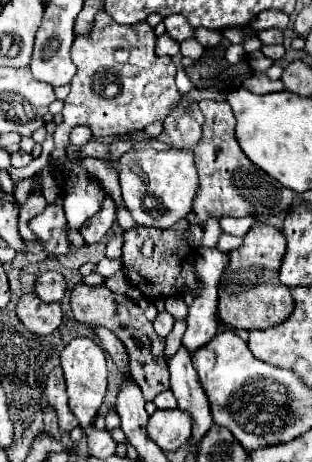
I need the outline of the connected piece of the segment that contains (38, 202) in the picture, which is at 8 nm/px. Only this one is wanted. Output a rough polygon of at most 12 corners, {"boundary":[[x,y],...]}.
{"boundary":[[34,183],[20,207],[18,231],[22,239],[34,241],[28,221],[42,213],[46,199],[40,183]]}

